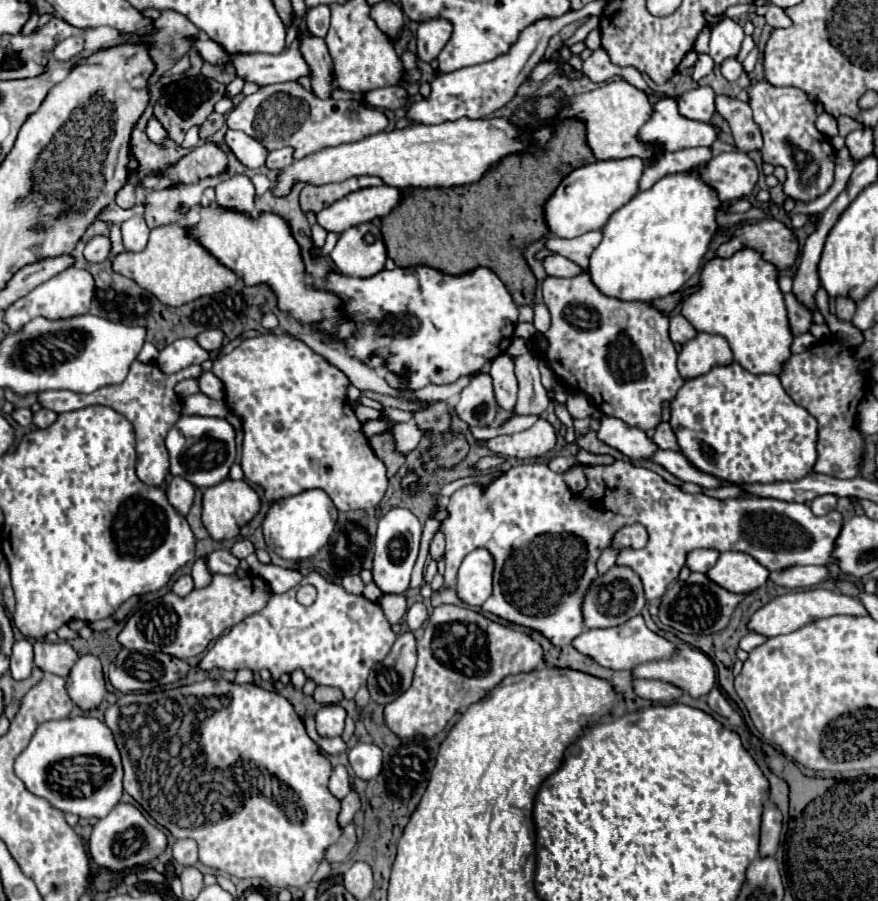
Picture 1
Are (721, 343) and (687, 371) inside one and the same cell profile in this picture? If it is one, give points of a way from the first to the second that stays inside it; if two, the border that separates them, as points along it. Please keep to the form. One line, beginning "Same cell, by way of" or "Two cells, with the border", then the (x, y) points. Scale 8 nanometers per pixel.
Same cell, by way of (710, 342), (699, 368)

